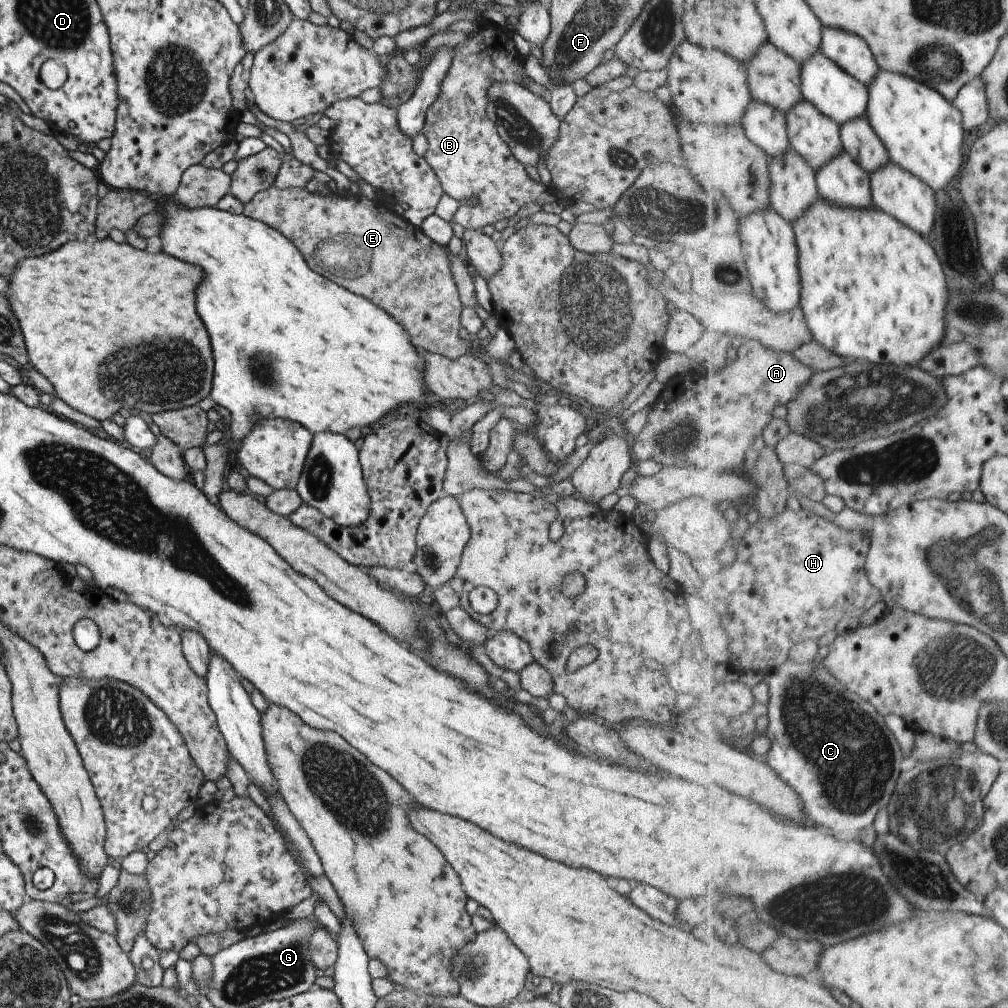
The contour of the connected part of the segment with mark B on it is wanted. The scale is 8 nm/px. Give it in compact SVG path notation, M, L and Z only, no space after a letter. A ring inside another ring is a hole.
M487 22L482 23L478 29L465 37L464 42L451 47L451 52L453 52L451 64L441 80L437 98L425 111L421 133L427 141L427 150L423 155L427 166L433 169L442 192L454 200L460 201L452 222L462 226L464 230L479 231L483 226L493 224L497 220L510 220L521 207L530 202L536 202L543 206L551 199L551 196L550 189L542 183L537 184L531 180L525 172L524 166L513 158L509 147L501 140L485 112L491 82L513 82L517 86L524 87L528 81L531 81L524 73L523 59L511 40L511 32L506 28L502 29ZM471 196L476 198L473 206L461 203Z

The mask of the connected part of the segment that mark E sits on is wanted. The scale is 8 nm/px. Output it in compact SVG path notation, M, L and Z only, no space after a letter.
M271 186L267 190L257 192L244 204L242 215L258 220L282 234L299 250L307 266L315 273L338 286L345 287L349 292L367 298L369 302L385 311L401 328L405 328L409 342L416 350L440 354L451 360L463 355L481 356L468 345L468 341L458 336L459 315L463 306L455 282L451 278L445 248L425 236L420 227L397 217L379 202L355 196L325 196L307 192L304 188L281 190Z

